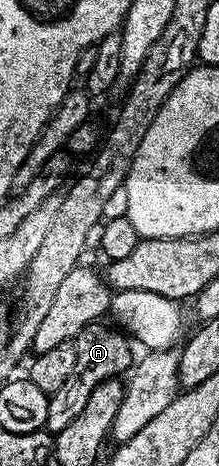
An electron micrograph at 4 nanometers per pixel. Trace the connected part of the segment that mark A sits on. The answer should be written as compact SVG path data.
M95 322L80 330L80 334L74 337L72 343L76 350L76 370L72 378L68 378L68 382L60 386L60 390L49 393L48 422L45 431L57 434L64 430L64 426L76 422L76 418L84 410L84 405L88 403L88 398L92 398L92 390L96 390L100 382L121 377L131 371L136 360L136 355L134 356L133 350L130 349L131 341L125 331L114 328L109 328L106 322Z

